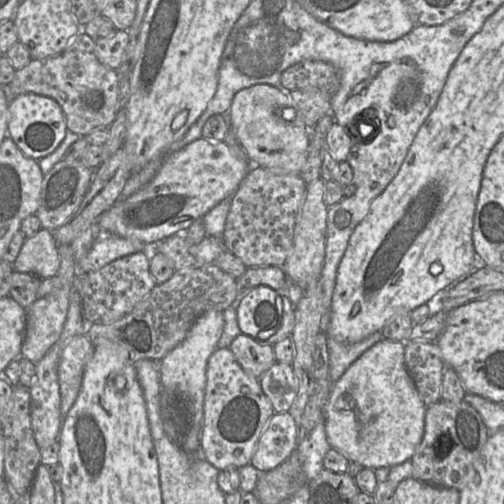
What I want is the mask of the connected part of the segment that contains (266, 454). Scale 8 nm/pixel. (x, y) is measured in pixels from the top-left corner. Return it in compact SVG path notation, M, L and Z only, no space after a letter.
M275 412L259 438L251 465L259 472L271 470L285 461L298 444L295 419L288 412Z

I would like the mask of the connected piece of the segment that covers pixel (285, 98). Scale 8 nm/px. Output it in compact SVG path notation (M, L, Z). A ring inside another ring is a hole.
M256 84L238 91L232 101L231 107L227 112L228 124L239 138L252 166L261 166L274 172L288 172L300 174L307 160L309 146L309 127L302 121L302 114L297 110L297 104L291 98L291 90L288 95L269 84ZM278 107L294 107L296 117L292 121L283 119L281 115L275 114Z

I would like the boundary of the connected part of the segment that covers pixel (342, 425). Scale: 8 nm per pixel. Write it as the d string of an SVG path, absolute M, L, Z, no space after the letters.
M382 339L335 382L325 405L330 446L364 468L391 468L410 461L422 440L427 407L405 364L405 342Z

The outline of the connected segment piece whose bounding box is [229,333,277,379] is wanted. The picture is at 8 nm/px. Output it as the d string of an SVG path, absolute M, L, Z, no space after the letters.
M242 333L234 338L229 349L240 366L257 379L277 361L273 347Z

